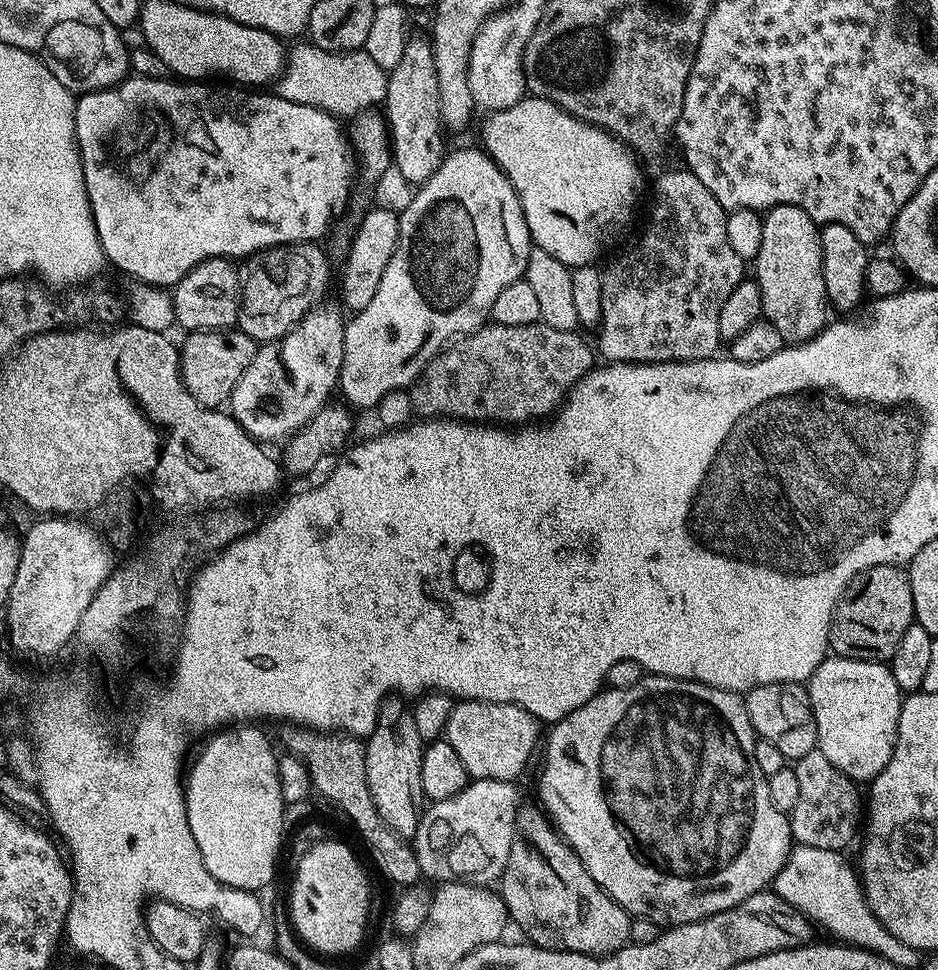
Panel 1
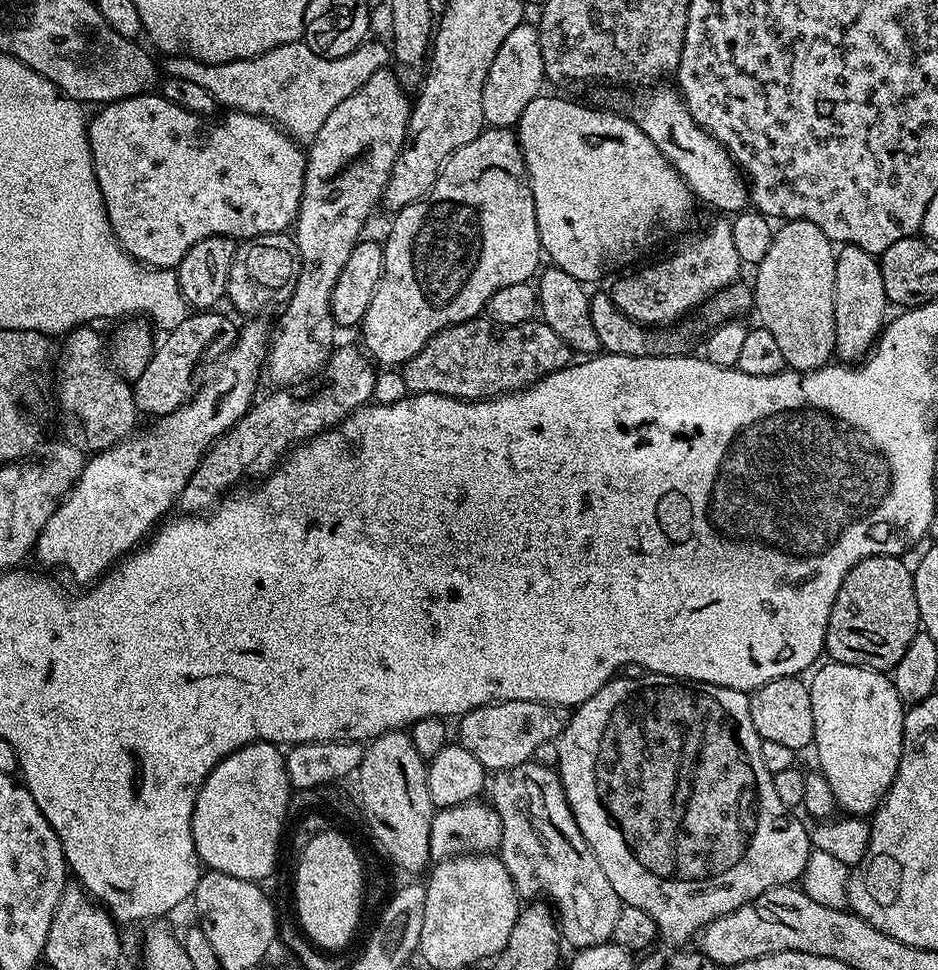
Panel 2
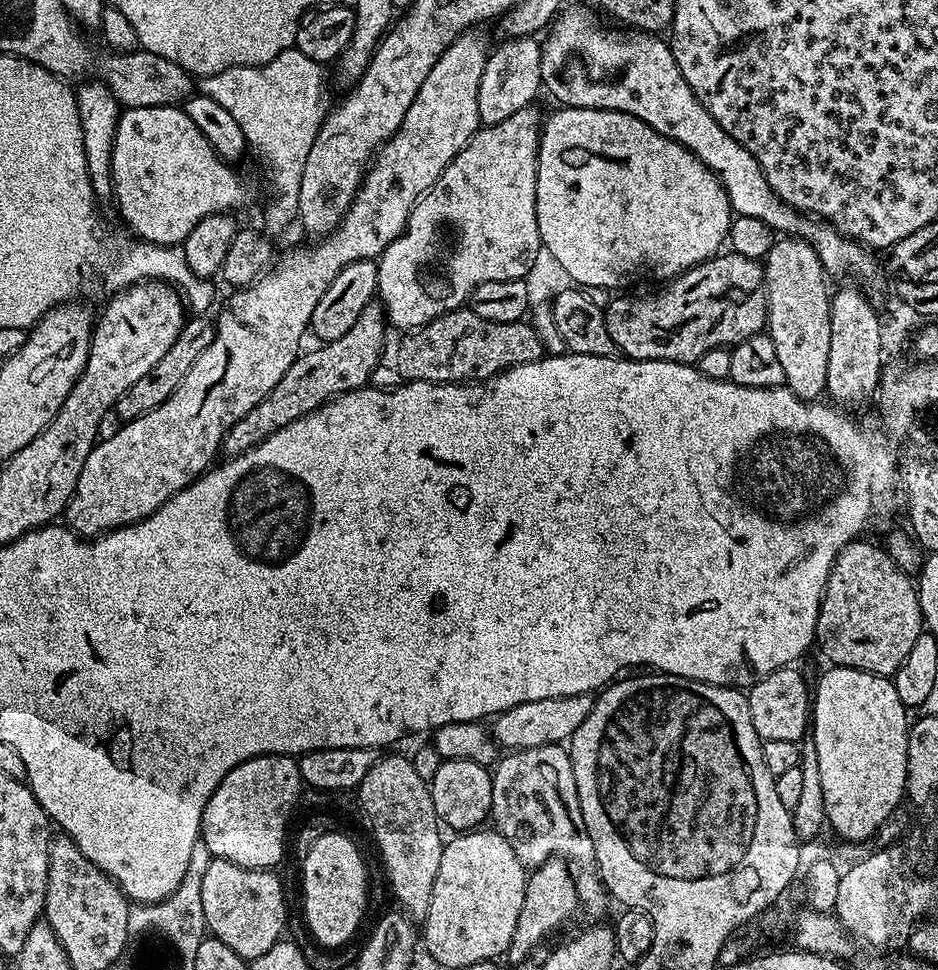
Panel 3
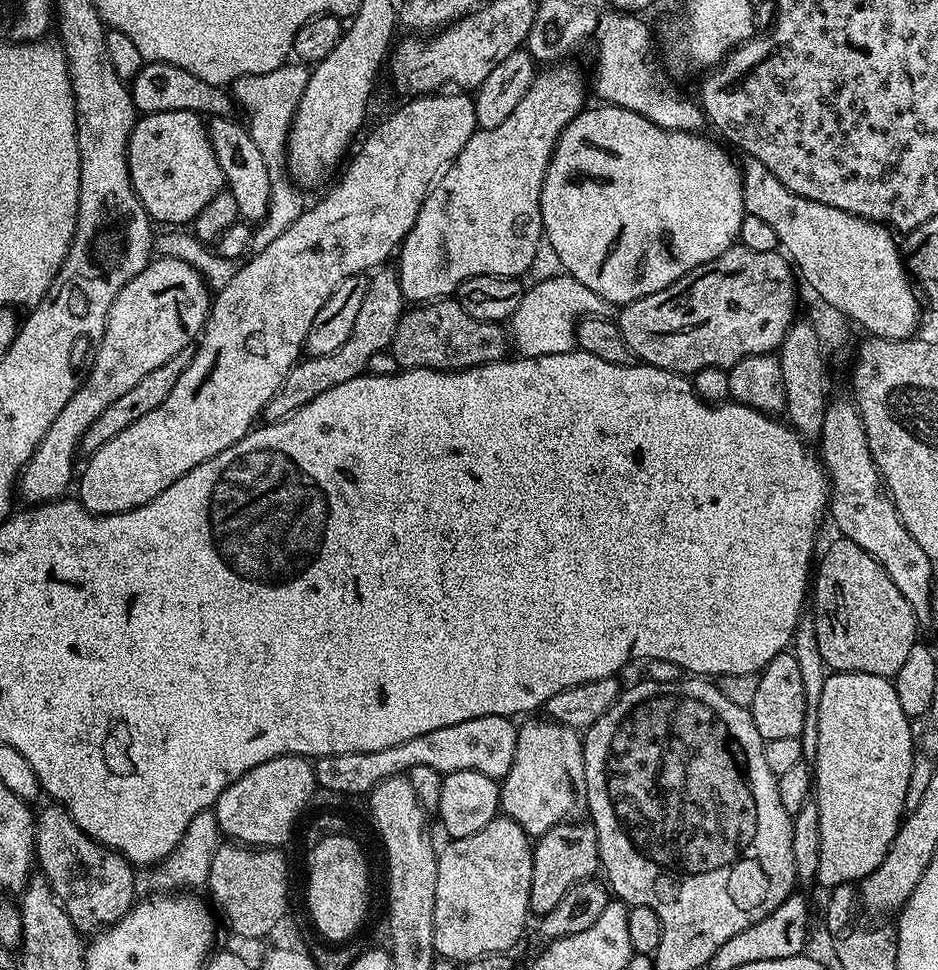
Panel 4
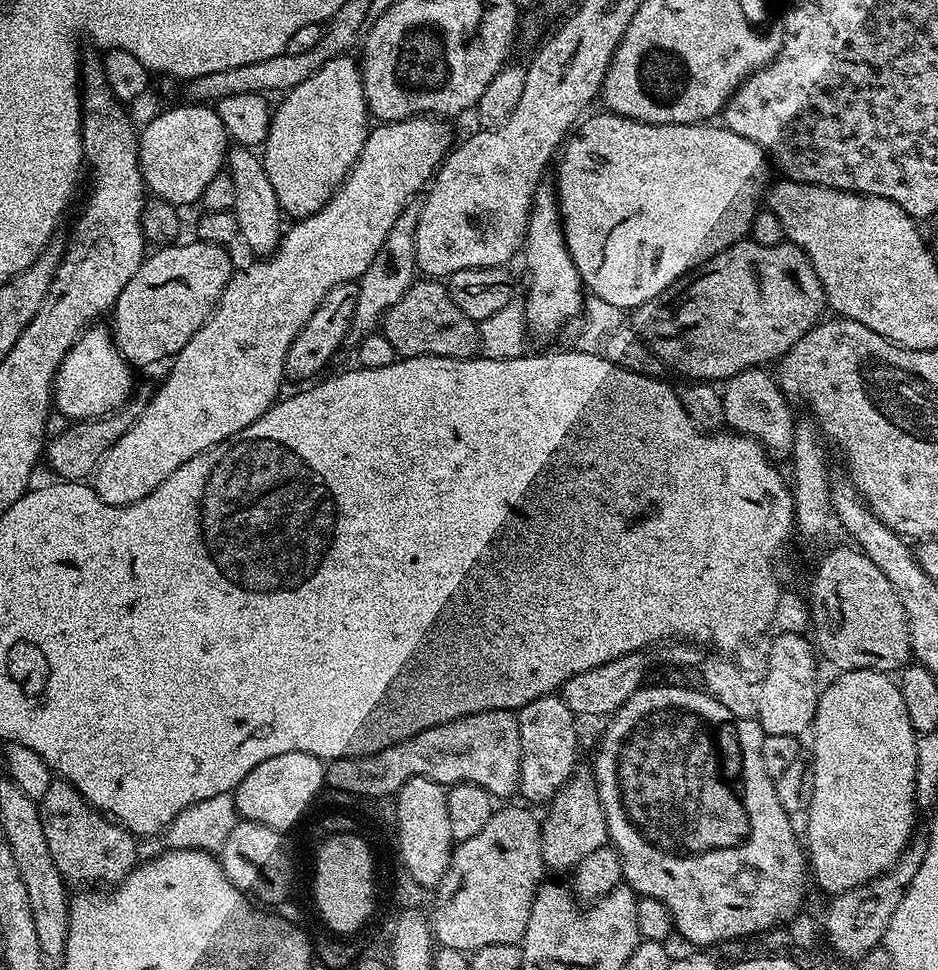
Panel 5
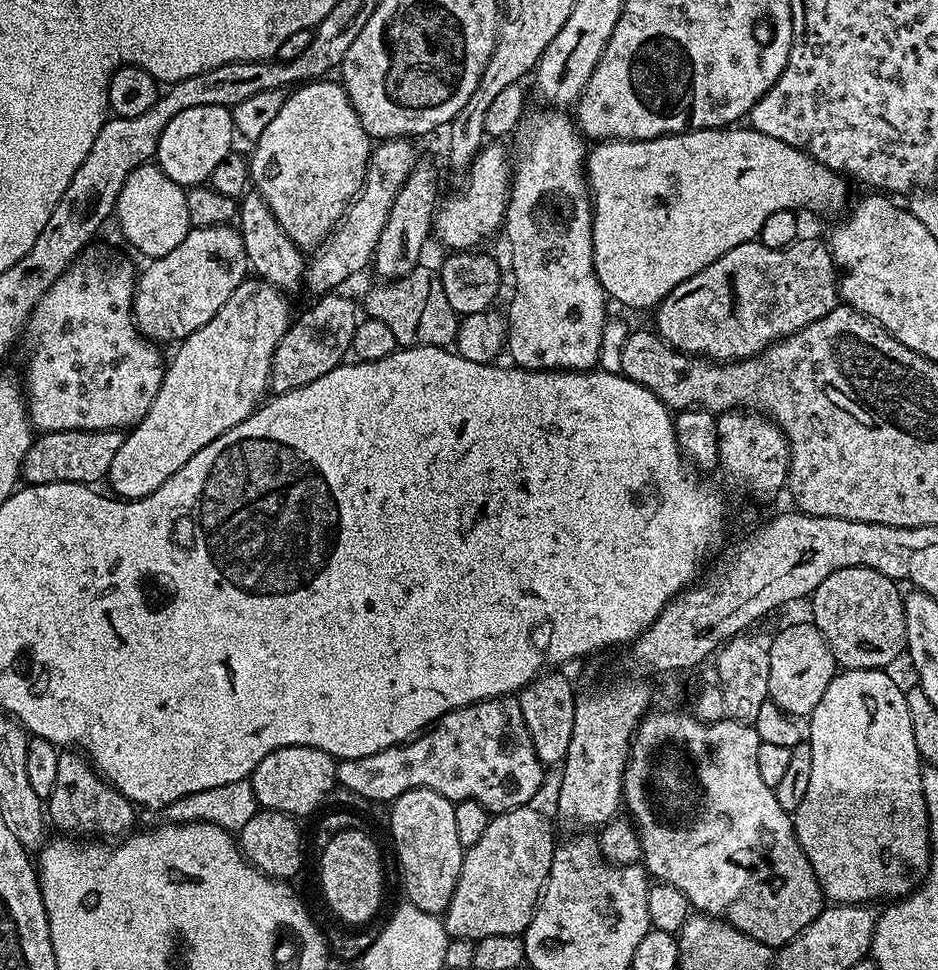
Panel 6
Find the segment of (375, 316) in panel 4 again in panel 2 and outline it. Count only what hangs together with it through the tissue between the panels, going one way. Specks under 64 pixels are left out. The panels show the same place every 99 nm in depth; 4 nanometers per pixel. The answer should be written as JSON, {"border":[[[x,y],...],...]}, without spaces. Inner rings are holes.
{"border":[[[342,344],[333,351],[319,373],[320,385],[313,392],[307,392],[304,386],[292,386],[287,390],[273,391],[273,396],[265,400],[257,399],[247,414],[205,452],[180,495],[178,508],[181,513],[200,514],[211,509],[222,493],[231,489],[234,486],[231,484],[242,479],[247,472],[271,473],[293,446],[339,426],[350,413],[372,400],[377,371],[368,368],[369,357],[357,345],[356,349],[352,344]]]}

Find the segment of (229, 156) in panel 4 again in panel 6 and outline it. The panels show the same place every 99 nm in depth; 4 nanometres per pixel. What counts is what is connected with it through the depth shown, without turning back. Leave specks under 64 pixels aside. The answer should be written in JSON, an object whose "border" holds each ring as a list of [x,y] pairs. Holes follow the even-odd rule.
{"border":[[[249,190],[238,200],[238,231],[242,238],[242,246],[246,246],[246,258],[249,269],[259,279],[285,294],[293,294],[306,284],[306,256],[297,244],[278,226],[278,218],[266,206],[260,193]]]}

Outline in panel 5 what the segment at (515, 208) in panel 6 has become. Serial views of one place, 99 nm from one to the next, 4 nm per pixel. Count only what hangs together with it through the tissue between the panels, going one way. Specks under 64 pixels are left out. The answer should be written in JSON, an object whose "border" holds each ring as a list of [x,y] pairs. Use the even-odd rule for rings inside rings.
{"border":[[[541,186],[536,190],[528,228],[524,231],[523,256],[528,267],[528,297],[522,300],[528,331],[533,337],[556,336],[575,316],[577,319],[583,313],[586,292],[578,266],[574,266],[574,258],[570,258],[558,197],[551,187]]]}

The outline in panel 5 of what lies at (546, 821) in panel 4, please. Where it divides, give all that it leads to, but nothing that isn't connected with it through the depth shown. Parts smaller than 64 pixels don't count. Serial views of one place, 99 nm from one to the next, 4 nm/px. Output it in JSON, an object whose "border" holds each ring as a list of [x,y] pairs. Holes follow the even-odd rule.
{"border":[[[563,695],[543,696],[534,702],[526,702],[516,712],[518,734],[520,735],[520,787],[519,795],[534,803],[543,805],[551,801],[567,780],[577,771],[576,724],[578,718],[566,706]]]}

